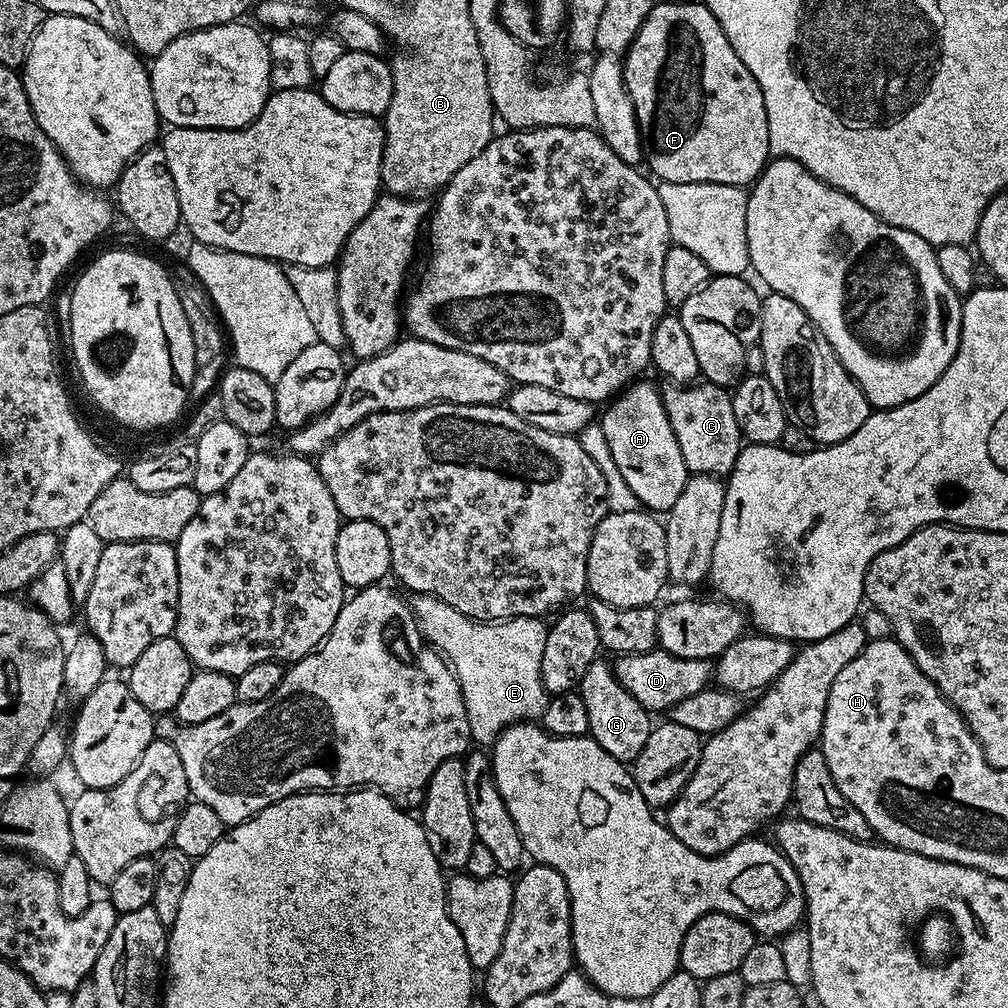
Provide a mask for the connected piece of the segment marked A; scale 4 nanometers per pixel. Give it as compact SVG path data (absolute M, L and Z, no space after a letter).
M629 383L618 398L607 405L609 408L604 417L599 417L598 423L602 426L602 434L606 434L606 442L610 442L610 454L614 454L614 462L618 462L622 478L626 478L626 486L638 494L645 509L666 514L670 506L678 502L678 494L682 494L682 486L686 486L690 473L686 462L682 462L678 438L674 438L674 430L670 430L661 389L640 383Z

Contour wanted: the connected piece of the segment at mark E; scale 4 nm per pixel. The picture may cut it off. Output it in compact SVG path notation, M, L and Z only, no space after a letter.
M419 594L411 597L410 607L416 615L421 637L448 661L451 670L456 673L456 681L460 683L460 693L466 706L470 734L475 743L490 746L512 724L539 721L540 715L546 710L550 695L542 686L542 650L546 650L548 633L543 619L519 616L513 620L481 622L458 614L454 606L446 606L446 602L438 598Z

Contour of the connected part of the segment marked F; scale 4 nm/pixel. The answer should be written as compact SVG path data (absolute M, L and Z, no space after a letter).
M702 2L653 3L634 42L623 53L624 85L634 106L647 171L666 183L722 183L748 186L770 159L764 91L730 46L718 18Z

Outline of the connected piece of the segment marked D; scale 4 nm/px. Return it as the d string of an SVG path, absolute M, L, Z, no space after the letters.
M663 650L626 652L617 655L615 660L616 681L626 686L626 690L630 690L635 700L652 714L660 711L663 713L682 698L690 698L690 694L698 694L698 690L709 687L714 676L714 668L709 661L698 658L678 658Z

